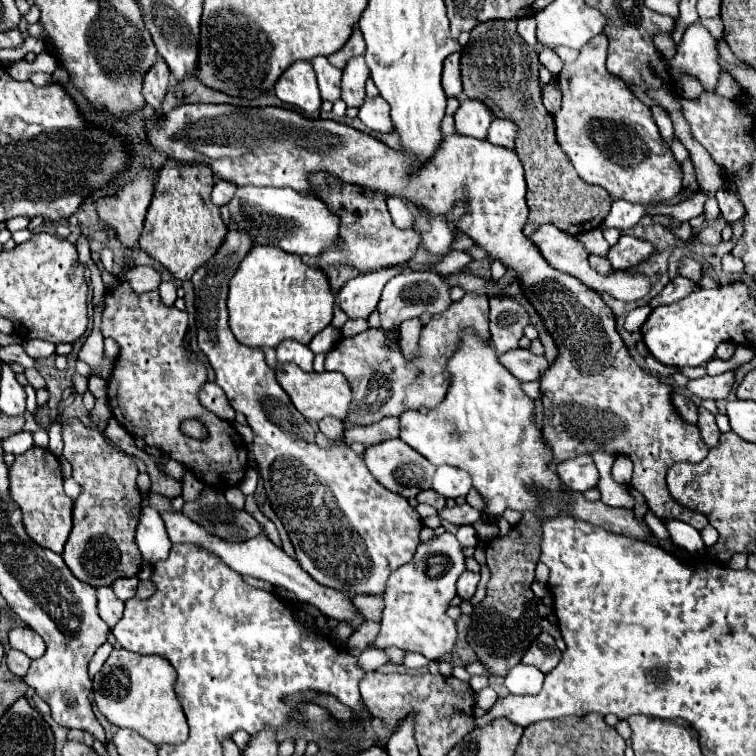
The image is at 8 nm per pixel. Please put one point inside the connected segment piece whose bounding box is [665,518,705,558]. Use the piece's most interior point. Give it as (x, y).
(685, 536)

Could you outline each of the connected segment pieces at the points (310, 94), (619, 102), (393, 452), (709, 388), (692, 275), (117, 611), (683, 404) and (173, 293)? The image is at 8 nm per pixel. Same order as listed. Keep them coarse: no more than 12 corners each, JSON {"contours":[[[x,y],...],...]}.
{"contours":[[[311,62],[291,64],[275,94],[307,116],[321,108]],[[597,34],[557,76],[555,136],[613,200],[667,202],[683,174]],[[399,438],[367,446],[365,466],[405,498],[431,488],[435,466]],[[733,372],[689,380],[685,388],[699,398],[727,398]],[[683,258],[679,268],[681,276],[693,282],[701,278],[701,264]],[[97,588],[97,610],[109,628],[123,616],[111,588]],[[673,394],[677,414],[685,422],[697,424],[697,406],[681,394]],[[163,282],[159,288],[160,299],[166,306],[174,305],[177,285]]]}

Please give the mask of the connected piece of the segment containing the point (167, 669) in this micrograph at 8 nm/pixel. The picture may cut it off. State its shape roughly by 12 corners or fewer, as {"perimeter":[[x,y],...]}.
{"perimeter":[[115,648],[93,700],[119,728],[181,744],[177,674],[157,654]]}

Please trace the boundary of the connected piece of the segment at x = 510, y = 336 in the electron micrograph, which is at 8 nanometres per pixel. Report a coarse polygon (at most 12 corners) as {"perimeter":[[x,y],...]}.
{"perimeter":[[491,298],[489,332],[495,350],[519,348],[527,310],[513,298]]}

